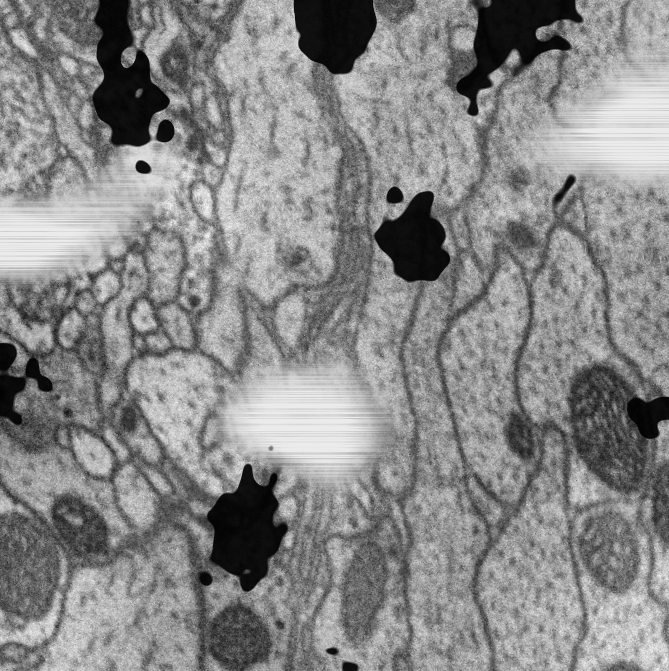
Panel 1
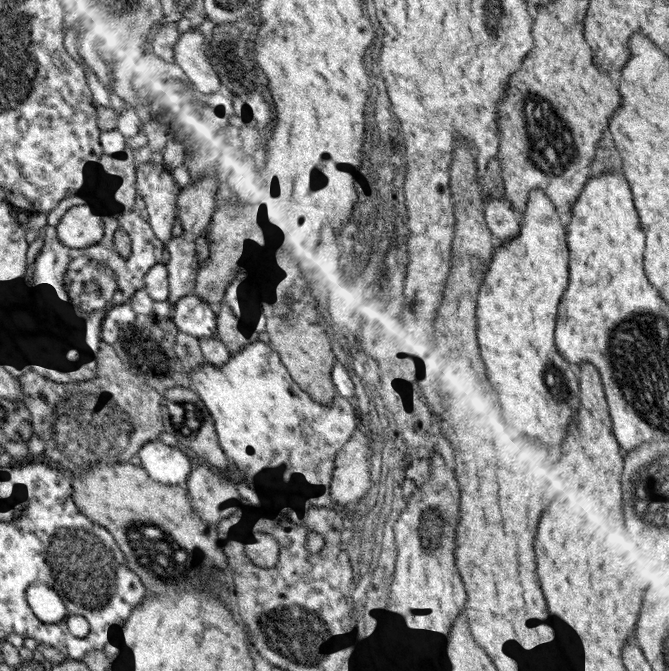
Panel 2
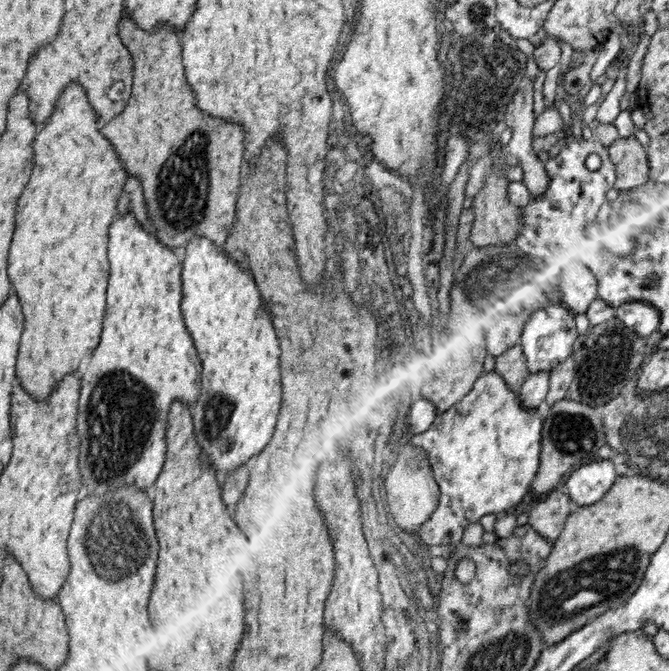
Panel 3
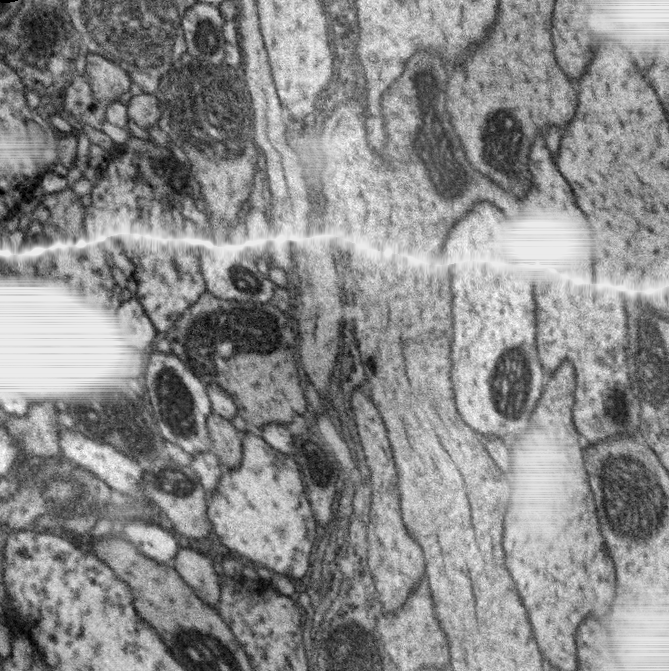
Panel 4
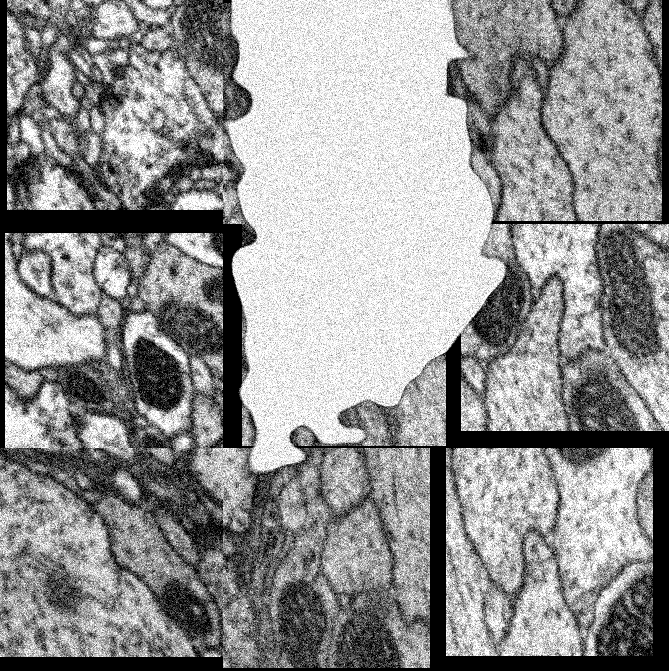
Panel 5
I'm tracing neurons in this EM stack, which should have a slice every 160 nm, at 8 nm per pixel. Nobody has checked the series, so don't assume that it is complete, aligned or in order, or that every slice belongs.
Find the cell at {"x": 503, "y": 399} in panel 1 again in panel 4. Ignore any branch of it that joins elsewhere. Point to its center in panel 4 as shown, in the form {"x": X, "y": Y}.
{"x": 496, "y": 380}

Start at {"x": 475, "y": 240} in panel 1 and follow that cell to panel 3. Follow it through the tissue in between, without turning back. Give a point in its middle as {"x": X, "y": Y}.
{"x": 160, "y": 133}

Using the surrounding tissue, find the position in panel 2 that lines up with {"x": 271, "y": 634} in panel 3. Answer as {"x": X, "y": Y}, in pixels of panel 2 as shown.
{"x": 510, "y": 582}

